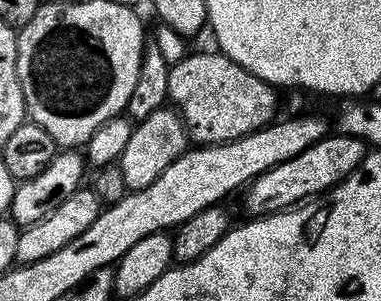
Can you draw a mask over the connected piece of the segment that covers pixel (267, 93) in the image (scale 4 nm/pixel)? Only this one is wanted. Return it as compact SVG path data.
M188 52L187 56L182 57L176 65L172 65L171 70L169 71L169 91L167 92L167 100L173 106L175 112L182 117L183 128L186 129L188 138L199 145L217 145L221 141L232 141L238 137L245 136L246 133L251 133L255 129L270 125L272 121L276 120L277 113L275 113L275 108L279 105L278 99L275 98L275 93L277 93L276 86L270 85L269 82L261 80L257 75L253 75L248 69L241 67L233 59L229 59L223 52L214 52L215 53Z

